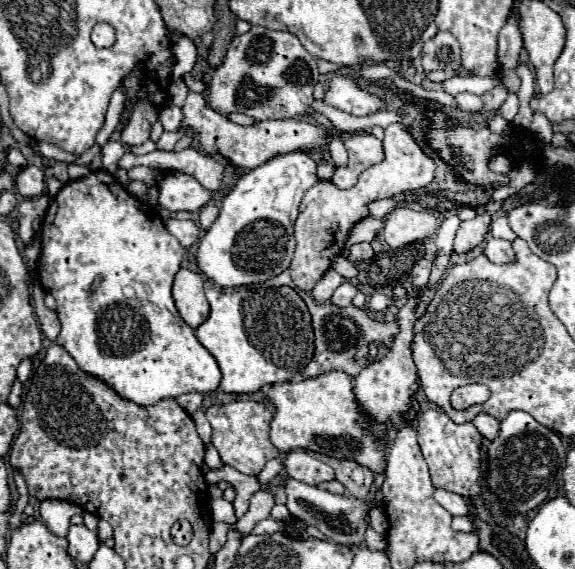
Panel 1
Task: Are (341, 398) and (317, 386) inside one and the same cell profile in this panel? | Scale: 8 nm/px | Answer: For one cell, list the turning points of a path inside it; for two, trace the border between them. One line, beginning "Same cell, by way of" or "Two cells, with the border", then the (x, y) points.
Same cell, by way of (334, 401)

